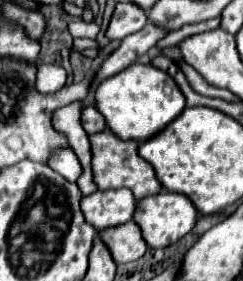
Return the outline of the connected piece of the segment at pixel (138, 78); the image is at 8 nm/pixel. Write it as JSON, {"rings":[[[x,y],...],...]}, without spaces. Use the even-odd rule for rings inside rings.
{"rings":[[[131,64],[123,72],[107,78],[95,92],[95,108],[105,116],[107,126],[123,140],[147,142],[159,134],[169,122],[173,122],[185,108],[185,96],[181,94],[175,80],[163,70],[151,64]],[[167,78],[167,90],[165,90]]]}

